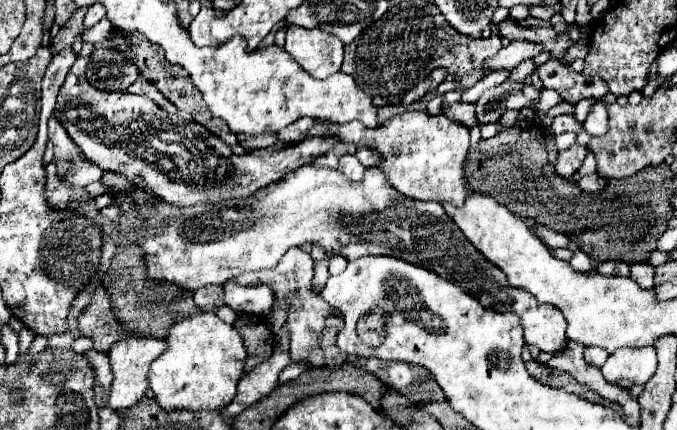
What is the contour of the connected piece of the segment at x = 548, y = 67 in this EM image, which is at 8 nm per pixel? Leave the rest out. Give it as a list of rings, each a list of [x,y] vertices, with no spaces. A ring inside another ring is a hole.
[[[556,59],[546,61],[538,67],[538,75],[546,89],[554,89],[564,101],[576,105],[584,97],[602,99],[608,93],[608,85],[600,77],[584,77],[576,73],[570,65],[564,65]]]

